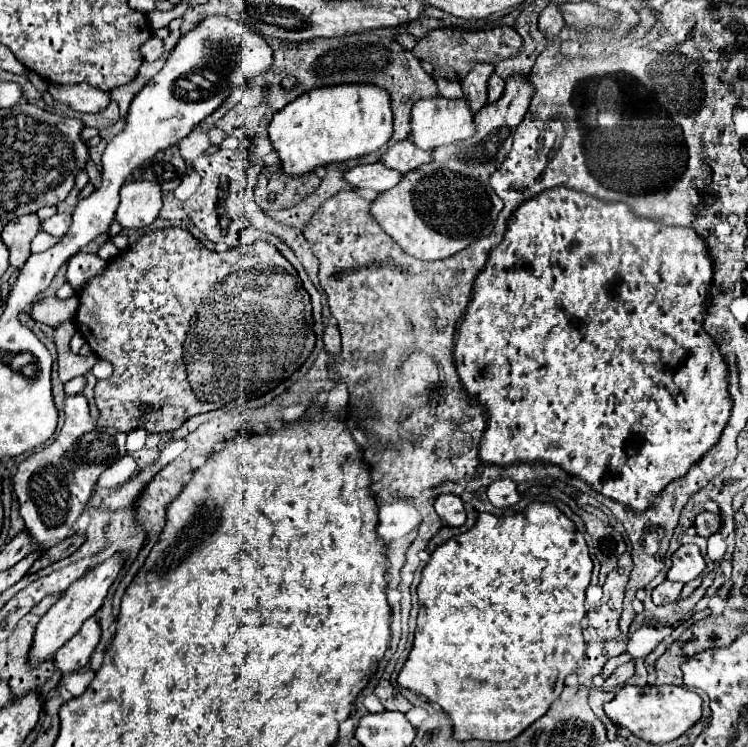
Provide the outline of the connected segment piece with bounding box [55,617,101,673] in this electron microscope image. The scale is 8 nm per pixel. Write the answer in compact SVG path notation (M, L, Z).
M89 617L89 621L85 621L85 625L71 637L71 641L67 641L65 647L61 647L55 653L55 667L61 669L63 673L77 673L89 663L91 653L95 651L99 639L101 639L99 621L97 617Z

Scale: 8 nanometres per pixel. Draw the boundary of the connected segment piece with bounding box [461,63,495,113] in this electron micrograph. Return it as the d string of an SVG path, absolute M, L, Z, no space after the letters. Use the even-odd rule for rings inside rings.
M481 63L481 65L475 65L469 71L465 81L461 81L463 93L465 93L473 113L477 113L485 105L485 101L487 101L487 81L493 75L493 71L495 71L495 65Z

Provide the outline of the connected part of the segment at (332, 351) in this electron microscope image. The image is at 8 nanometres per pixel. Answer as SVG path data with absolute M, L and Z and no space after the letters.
M327 327L325 329L323 343L325 343L325 351L331 357L339 357L337 353L341 353L341 337L339 337L339 329L337 327Z

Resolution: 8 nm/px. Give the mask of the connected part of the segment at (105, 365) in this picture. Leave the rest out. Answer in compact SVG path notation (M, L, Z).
M96 357L97 362L95 367L93 367L93 375L97 377L97 379L107 379L111 373L113 373L113 367L109 365L108 361L101 359L100 357Z

